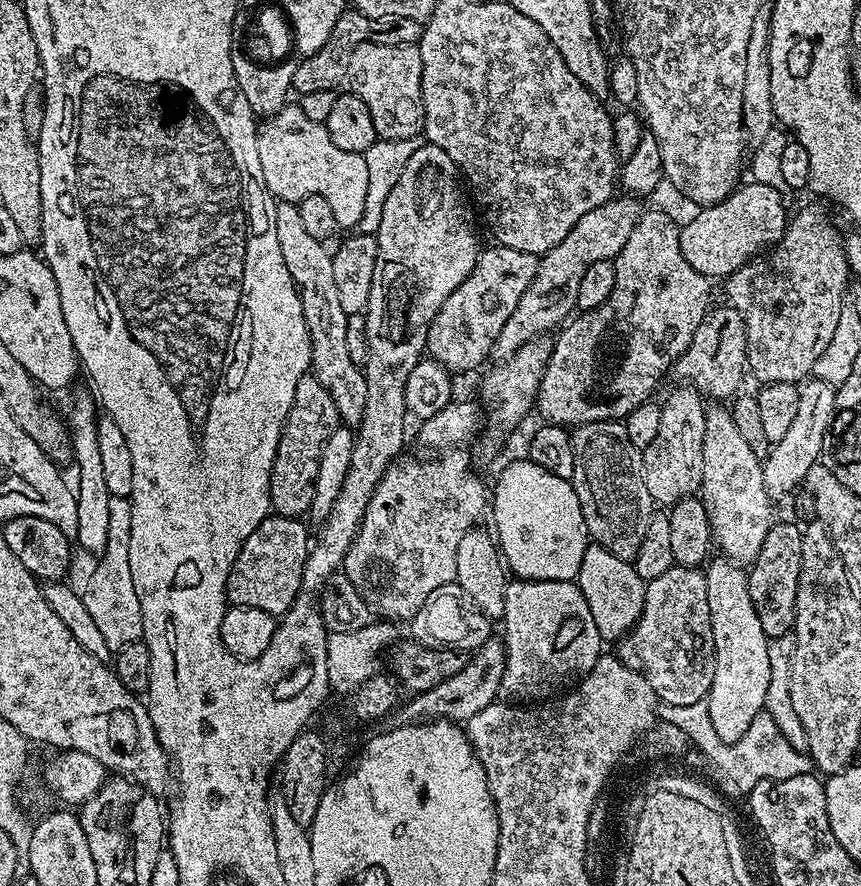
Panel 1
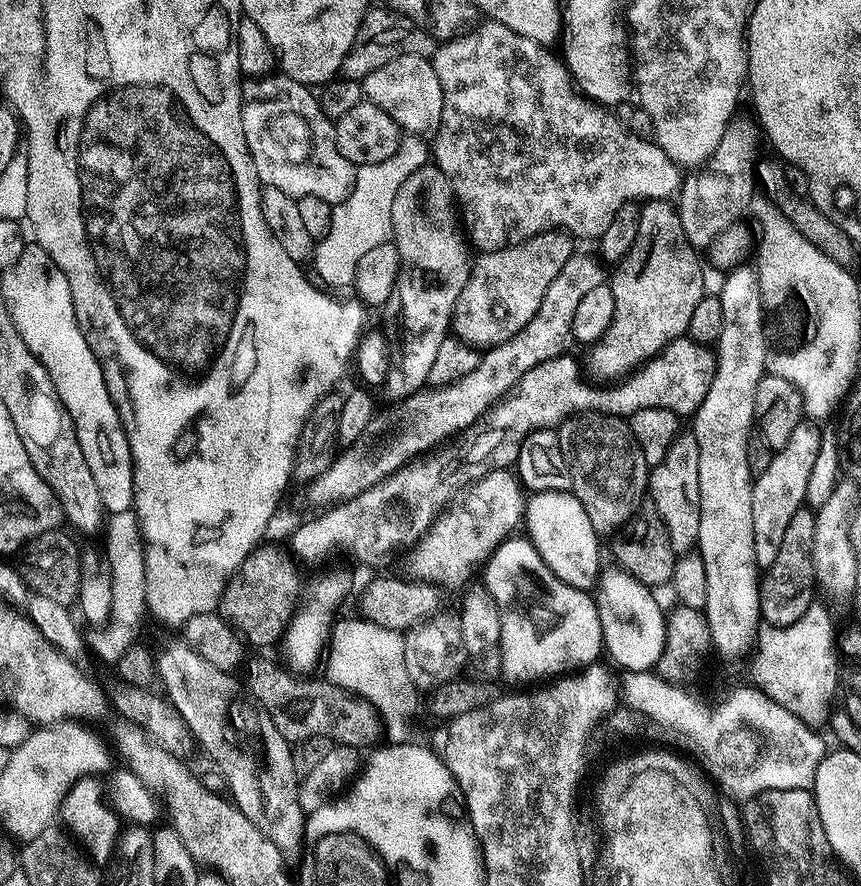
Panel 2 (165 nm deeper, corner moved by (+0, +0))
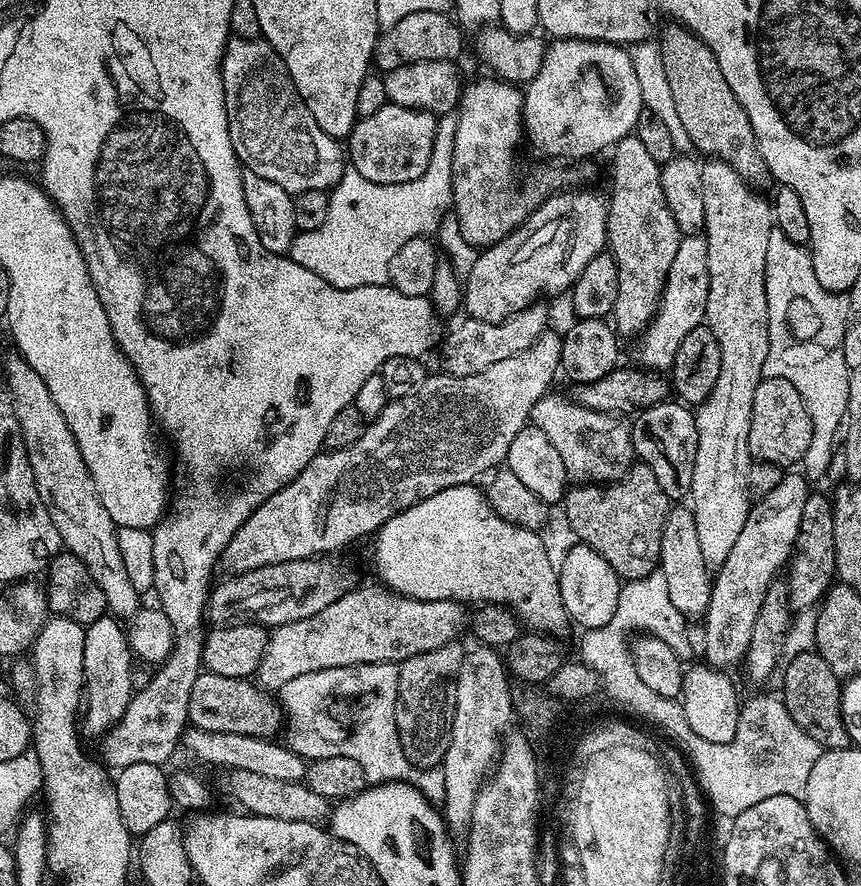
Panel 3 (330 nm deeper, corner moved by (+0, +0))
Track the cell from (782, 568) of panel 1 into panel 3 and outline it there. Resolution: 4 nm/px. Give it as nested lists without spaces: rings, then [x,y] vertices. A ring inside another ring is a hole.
[[[816,490],[809,491],[806,498],[806,507],[802,510],[802,526],[798,526],[798,538],[792,549],[792,559],[786,565],[786,574],[787,572],[788,604],[794,610],[815,609],[834,583],[836,559],[832,500]]]

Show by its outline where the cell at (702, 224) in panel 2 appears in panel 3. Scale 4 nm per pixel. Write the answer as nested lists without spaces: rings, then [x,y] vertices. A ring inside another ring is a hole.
[[[703,234],[681,235],[678,254],[674,254],[674,262],[670,262],[670,270],[666,274],[666,282],[660,295],[660,306],[652,321],[648,323],[648,329],[638,340],[641,360],[639,363],[645,369],[671,369],[682,338],[694,327],[705,323],[706,298],[709,290],[710,265],[706,259],[706,238]]]

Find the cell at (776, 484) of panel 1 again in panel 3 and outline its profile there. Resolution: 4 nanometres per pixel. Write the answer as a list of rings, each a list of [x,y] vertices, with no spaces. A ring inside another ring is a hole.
[[[785,471],[778,486],[753,503],[746,526],[742,526],[742,534],[738,534],[738,542],[734,542],[726,562],[715,569],[708,610],[702,617],[702,656],[712,667],[728,670],[748,652],[750,634],[754,634],[754,622],[758,619],[758,610],[762,610],[762,598],[766,598],[766,590],[770,590],[773,580],[792,559],[809,491],[809,481],[799,471]]]

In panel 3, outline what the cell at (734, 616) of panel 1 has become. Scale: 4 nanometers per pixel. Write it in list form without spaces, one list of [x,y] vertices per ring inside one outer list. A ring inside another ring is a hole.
[[[705,159],[702,170],[702,206],[704,207],[704,231],[706,259],[710,265],[710,290],[706,298],[706,324],[712,328],[721,350],[721,370],[710,394],[695,409],[698,430],[698,454],[694,454],[694,482],[690,493],[690,507],[698,526],[698,542],[702,546],[702,559],[709,570],[715,570],[726,562],[726,557],[738,542],[742,526],[753,501],[748,494],[746,474],[750,457],[750,410],[754,406],[754,390],[758,390],[764,376],[764,363],[768,349],[768,307],[766,306],[766,242],[774,231],[772,206],[759,196],[757,189],[740,177],[726,162]]]

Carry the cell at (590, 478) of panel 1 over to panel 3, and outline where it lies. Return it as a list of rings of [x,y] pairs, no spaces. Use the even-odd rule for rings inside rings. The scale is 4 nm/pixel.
[[[545,394],[532,407],[530,417],[531,427],[542,430],[546,438],[550,438],[562,462],[566,465],[566,474],[569,481],[579,482],[581,484],[611,484],[613,480],[621,480],[631,470],[634,463],[634,453],[632,450],[632,433],[629,425],[623,424],[623,419],[617,418],[611,412],[599,412],[590,410],[586,406],[576,403],[575,399],[564,396],[552,396]]]

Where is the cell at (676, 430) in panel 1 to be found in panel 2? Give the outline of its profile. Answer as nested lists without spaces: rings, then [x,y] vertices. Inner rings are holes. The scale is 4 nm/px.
[[[682,434],[672,444],[662,463],[648,474],[650,502],[666,526],[670,546],[678,554],[687,554],[699,545],[700,491],[698,490],[698,442],[691,434]]]

